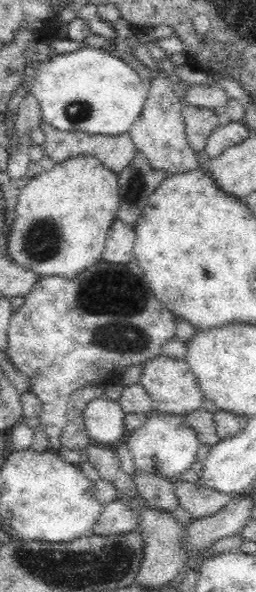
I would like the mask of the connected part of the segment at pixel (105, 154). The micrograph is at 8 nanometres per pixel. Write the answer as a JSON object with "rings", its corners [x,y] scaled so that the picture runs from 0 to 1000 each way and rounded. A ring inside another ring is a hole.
{"rings":[[[164,206],[152,215],[176,225],[176,238],[164,247],[176,250],[176,262],[203,269],[215,279],[250,275],[262,269],[297,264],[359,264],[391,272],[426,289],[469,294],[484,284],[516,274],[516,265],[531,262],[535,252],[504,225],[465,230],[355,230],[320,223],[227,221]]]}

